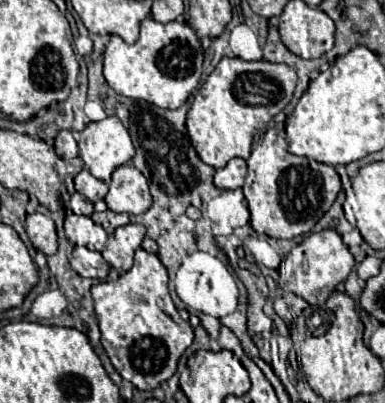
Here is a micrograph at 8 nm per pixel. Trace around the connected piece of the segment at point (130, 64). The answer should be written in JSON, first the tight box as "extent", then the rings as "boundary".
{"extent":[103,17,201,109],"boundary":[[[147,17],[141,21],[141,35],[133,45],[111,35],[103,55],[103,77],[115,93],[131,99],[143,99],[165,109],[177,109],[187,101],[191,91],[199,85],[201,71],[201,41],[189,23],[179,21],[159,23],[153,21],[153,17]]]}

